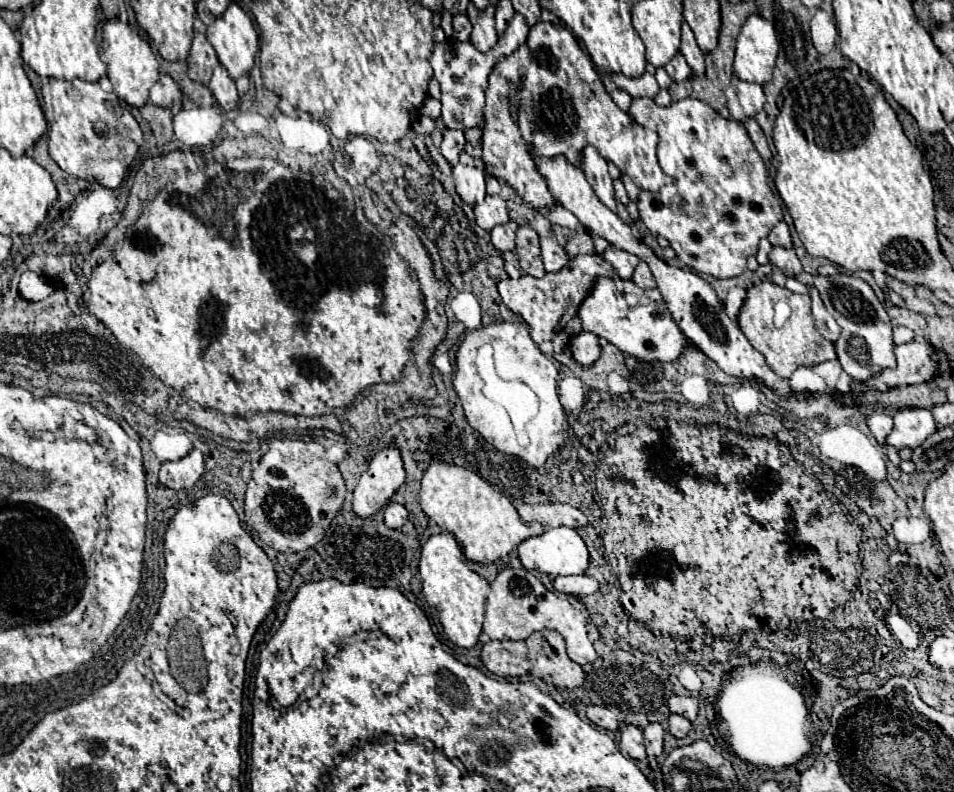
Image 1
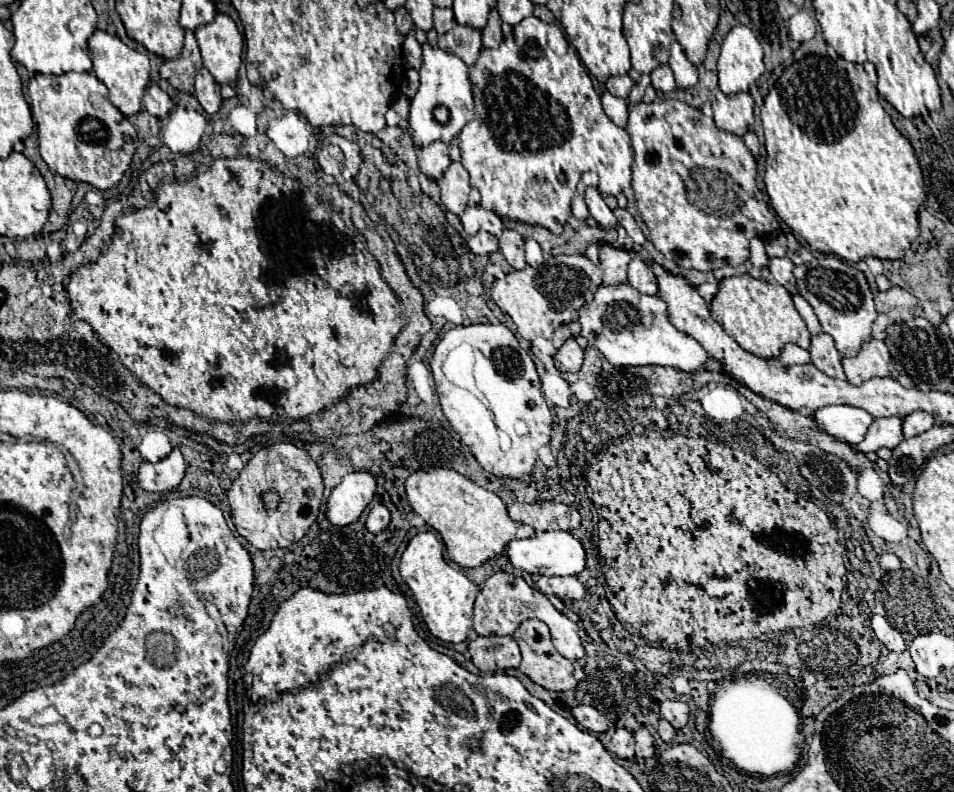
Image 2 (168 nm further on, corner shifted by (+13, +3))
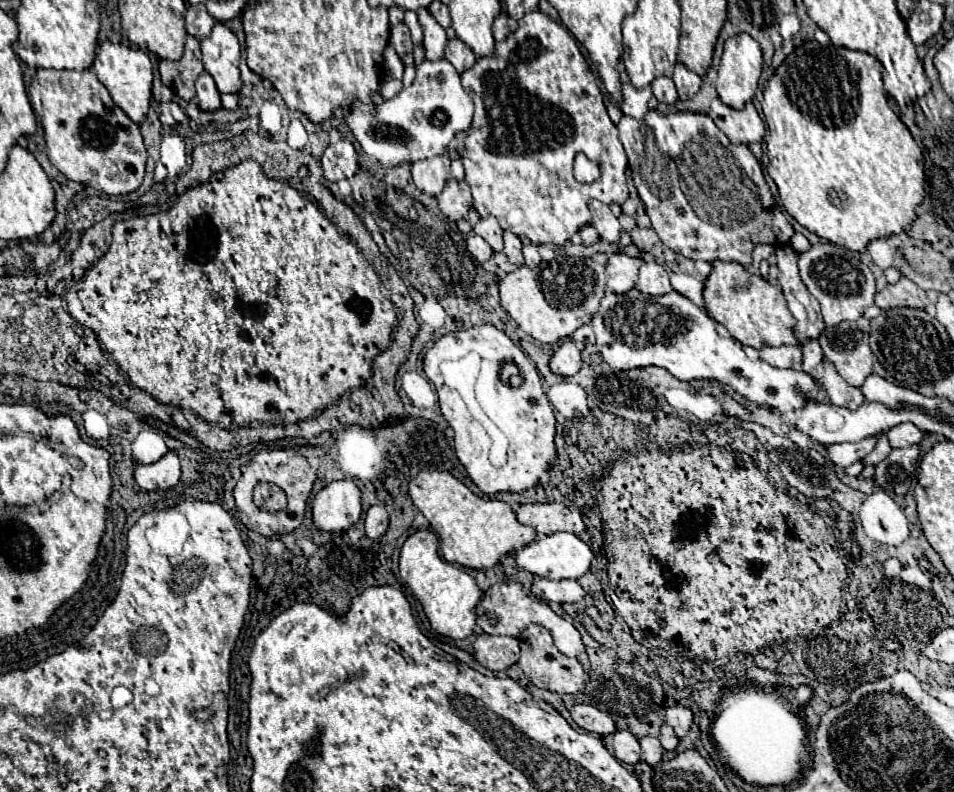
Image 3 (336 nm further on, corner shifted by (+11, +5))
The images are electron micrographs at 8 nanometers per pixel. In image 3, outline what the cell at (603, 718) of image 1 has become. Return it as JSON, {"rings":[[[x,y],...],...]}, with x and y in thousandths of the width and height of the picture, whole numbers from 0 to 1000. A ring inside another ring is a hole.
{"rings":[[[603,889],[599,894],[599,907],[603,909],[603,914],[615,924],[622,924],[622,927],[643,927],[647,919],[645,919],[645,912],[640,909],[638,902],[626,896],[624,891],[617,891],[617,889]]]}

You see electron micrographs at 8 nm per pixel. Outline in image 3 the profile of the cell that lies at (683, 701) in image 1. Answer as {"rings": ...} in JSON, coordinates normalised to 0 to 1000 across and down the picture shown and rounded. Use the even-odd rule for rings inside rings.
{"rings":[[[703,891],[703,894],[699,894],[697,912],[701,917],[705,917],[705,922],[712,932],[716,932],[722,924],[722,917],[726,912],[726,899],[722,894],[716,894],[716,891]]]}

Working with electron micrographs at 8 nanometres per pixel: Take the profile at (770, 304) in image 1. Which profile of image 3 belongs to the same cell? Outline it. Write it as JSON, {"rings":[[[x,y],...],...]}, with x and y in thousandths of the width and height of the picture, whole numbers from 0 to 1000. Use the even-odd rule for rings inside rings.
{"rings":[[[747,331],[747,343],[739,356],[737,366],[741,396],[752,404],[756,412],[764,417],[768,427],[773,427],[779,437],[787,437],[798,442],[802,437],[819,437],[819,434],[835,434],[833,424],[833,402],[829,399],[821,366],[806,359],[802,351],[787,346],[783,338],[770,331]]]}

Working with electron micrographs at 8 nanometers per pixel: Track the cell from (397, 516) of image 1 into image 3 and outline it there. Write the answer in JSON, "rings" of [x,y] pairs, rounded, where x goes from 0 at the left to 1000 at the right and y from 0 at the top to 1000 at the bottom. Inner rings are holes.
{"rings":[[[389,639],[383,649],[383,672],[387,679],[397,679],[408,664],[408,649],[401,639]]]}

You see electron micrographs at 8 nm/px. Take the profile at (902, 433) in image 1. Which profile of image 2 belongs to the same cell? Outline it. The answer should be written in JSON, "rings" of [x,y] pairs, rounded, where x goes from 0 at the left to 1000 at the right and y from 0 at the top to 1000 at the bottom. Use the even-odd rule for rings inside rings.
{"rings":[[[932,525],[932,528],[919,528],[907,556],[903,561],[898,561],[898,568],[909,573],[909,571],[919,571],[921,566],[930,563],[930,566],[938,566],[944,556],[947,556],[947,528],[940,525]]]}

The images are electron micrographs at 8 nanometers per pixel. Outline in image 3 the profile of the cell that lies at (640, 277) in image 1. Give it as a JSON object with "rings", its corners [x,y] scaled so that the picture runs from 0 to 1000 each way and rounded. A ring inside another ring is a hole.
{"rings":[[[684,328],[674,331],[674,336],[670,338],[670,354],[668,354],[666,364],[674,371],[680,371],[680,374],[695,374],[705,366],[697,338]]]}

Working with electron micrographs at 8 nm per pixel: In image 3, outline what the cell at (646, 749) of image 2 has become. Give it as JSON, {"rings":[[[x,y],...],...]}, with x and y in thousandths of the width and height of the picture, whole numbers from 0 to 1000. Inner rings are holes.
{"rings":[[[676,929],[670,937],[672,937],[672,960],[676,960],[678,965],[689,965],[695,955],[693,937],[684,929]]]}

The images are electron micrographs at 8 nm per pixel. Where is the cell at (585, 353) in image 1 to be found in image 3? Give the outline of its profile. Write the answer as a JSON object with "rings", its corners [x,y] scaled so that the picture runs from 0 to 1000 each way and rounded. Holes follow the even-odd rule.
{"rings":[[[590,429],[578,452],[578,470],[586,475],[601,475],[609,465],[609,442],[599,432]]]}

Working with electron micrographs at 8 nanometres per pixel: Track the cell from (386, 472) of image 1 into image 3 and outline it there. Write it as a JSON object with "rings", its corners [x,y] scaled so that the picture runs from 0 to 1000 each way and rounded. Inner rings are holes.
{"rings":[[[370,606],[343,611],[328,631],[328,659],[334,669],[357,672],[378,652],[378,619]]]}

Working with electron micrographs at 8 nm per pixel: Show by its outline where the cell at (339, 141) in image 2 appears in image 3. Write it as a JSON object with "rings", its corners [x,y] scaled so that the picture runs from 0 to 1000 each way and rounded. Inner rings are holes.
{"rings":[[[355,174],[353,179],[347,179],[339,197],[339,222],[343,227],[355,227],[355,225],[368,225],[376,215],[374,189],[364,174]]]}

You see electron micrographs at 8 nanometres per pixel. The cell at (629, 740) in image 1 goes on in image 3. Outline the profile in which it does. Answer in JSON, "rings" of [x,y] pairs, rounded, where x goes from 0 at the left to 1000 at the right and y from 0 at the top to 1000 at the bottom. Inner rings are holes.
{"rings":[[[647,922],[643,927],[643,947],[645,955],[655,965],[668,965],[672,960],[670,934],[659,922]]]}

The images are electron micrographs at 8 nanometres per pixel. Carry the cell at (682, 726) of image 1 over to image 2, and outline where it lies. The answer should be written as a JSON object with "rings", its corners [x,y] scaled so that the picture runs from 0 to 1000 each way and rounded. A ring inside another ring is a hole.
{"rings":[[[691,909],[691,919],[689,919],[689,924],[691,924],[693,934],[699,937],[699,939],[703,939],[705,932],[708,932],[708,919],[705,919],[701,912],[697,912],[697,909]]]}

